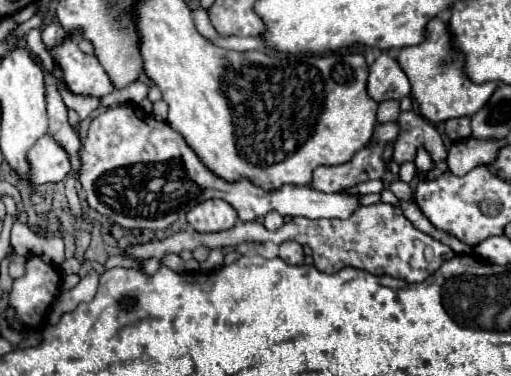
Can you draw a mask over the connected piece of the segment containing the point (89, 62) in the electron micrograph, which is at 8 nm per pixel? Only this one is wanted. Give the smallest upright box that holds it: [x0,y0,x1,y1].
[46,31,114,97]

